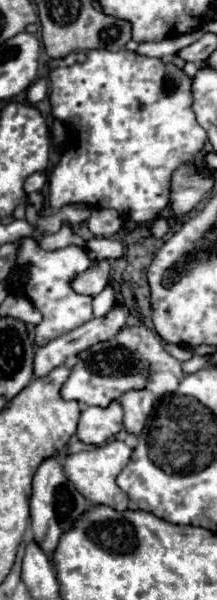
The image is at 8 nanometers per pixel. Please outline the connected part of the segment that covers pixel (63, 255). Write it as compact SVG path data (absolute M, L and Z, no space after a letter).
M24 238L20 242L20 250L18 250L18 266L26 268L26 284L18 290L18 294L28 298L36 306L36 310L40 310L44 314L44 320L36 326L36 332L34 332L36 346L44 346L50 340L82 326L84 322L88 322L92 318L92 298L76 294L70 288L70 280L78 272L84 272L86 268L92 266L92 260L88 258L88 254L82 246L70 244L66 248L46 252L38 246L36 240Z

